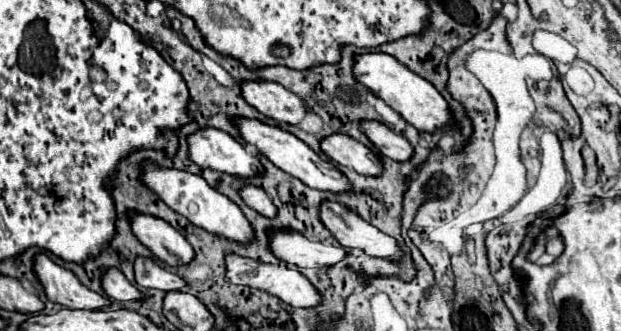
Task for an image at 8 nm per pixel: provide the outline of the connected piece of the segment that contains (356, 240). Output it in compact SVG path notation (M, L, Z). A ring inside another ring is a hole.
M323 201L319 207L319 217L321 223L339 241L339 245L347 249L357 247L373 257L387 257L387 259L401 257L401 249L397 247L397 241L393 237L383 235L377 227L371 227L371 223L359 219L355 211L351 211L341 203Z

